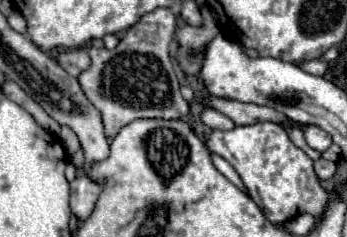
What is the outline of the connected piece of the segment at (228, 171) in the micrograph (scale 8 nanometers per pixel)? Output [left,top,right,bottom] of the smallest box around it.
[210,154,246,190]

